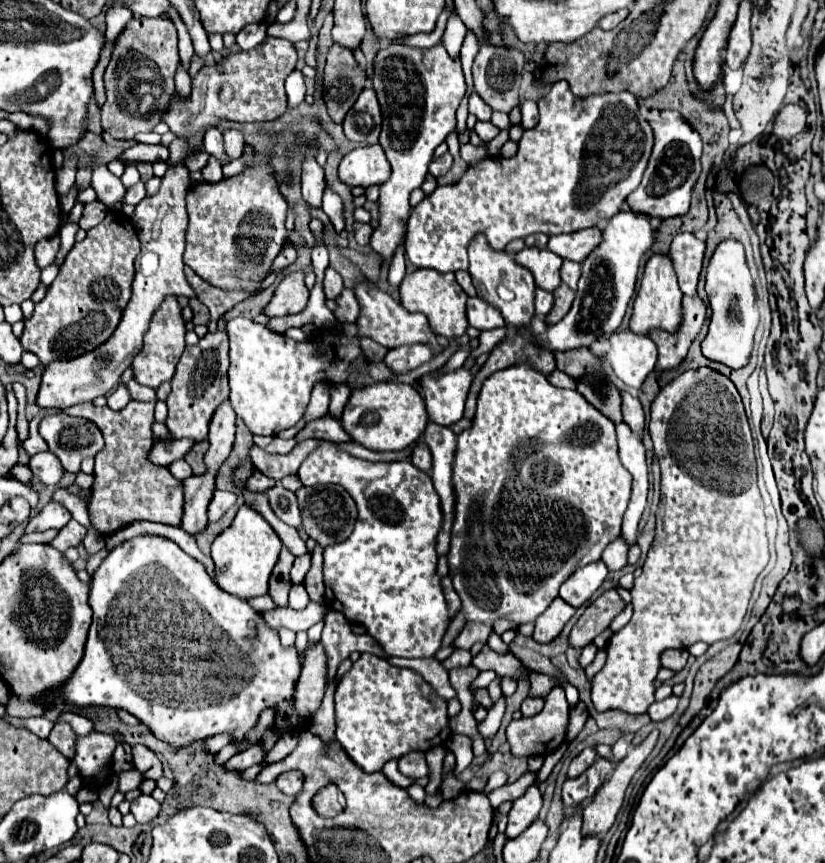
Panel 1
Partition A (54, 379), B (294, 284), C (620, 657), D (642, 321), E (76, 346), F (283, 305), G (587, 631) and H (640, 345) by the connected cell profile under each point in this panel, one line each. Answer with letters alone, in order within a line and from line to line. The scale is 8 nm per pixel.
A
B F
C
D
E
G
H

